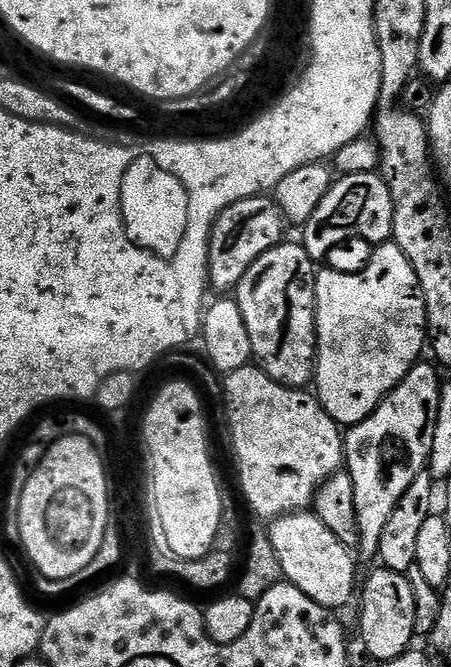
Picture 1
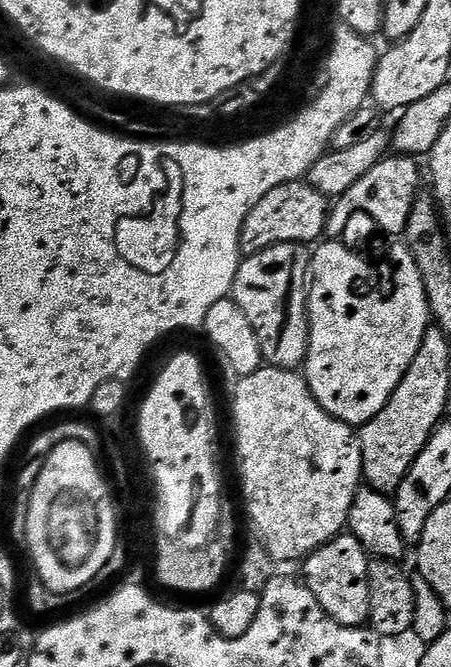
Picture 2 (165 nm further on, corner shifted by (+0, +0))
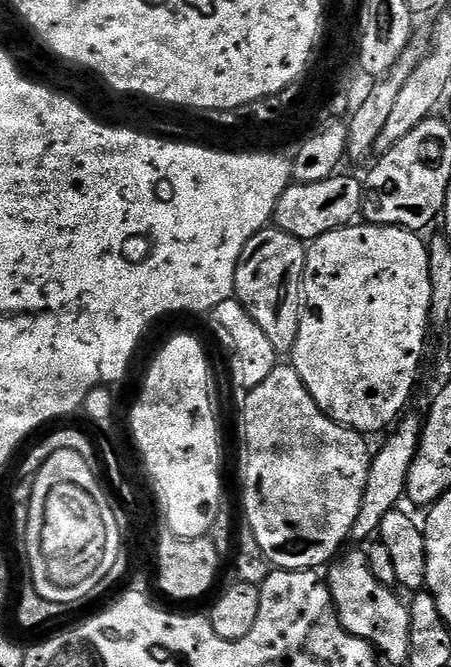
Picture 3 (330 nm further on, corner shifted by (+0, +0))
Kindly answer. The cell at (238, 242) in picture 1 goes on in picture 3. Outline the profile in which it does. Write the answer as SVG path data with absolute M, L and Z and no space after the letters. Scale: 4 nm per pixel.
M337 174L322 182L302 184L293 182L288 185L282 198L278 198L278 206L274 217L275 227L294 234L294 238L311 242L322 234L330 234L339 228L347 228L363 213L366 203L366 184L356 176Z

